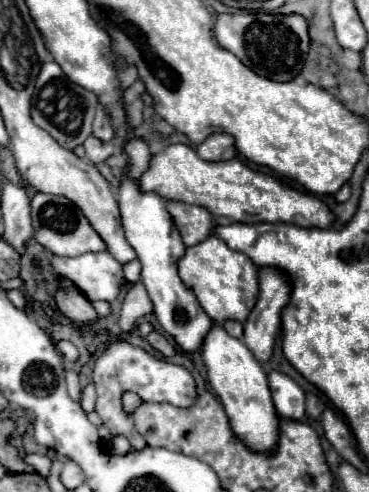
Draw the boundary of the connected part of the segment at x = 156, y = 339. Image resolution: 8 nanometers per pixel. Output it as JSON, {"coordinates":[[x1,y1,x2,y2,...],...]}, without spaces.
{"coordinates":[[151,332,149,336,147,336,147,340,165,356,165,358,169,358,169,356,173,356,175,354,175,344,171,342,171,340,167,340,165,336,161,336,159,332]]}

